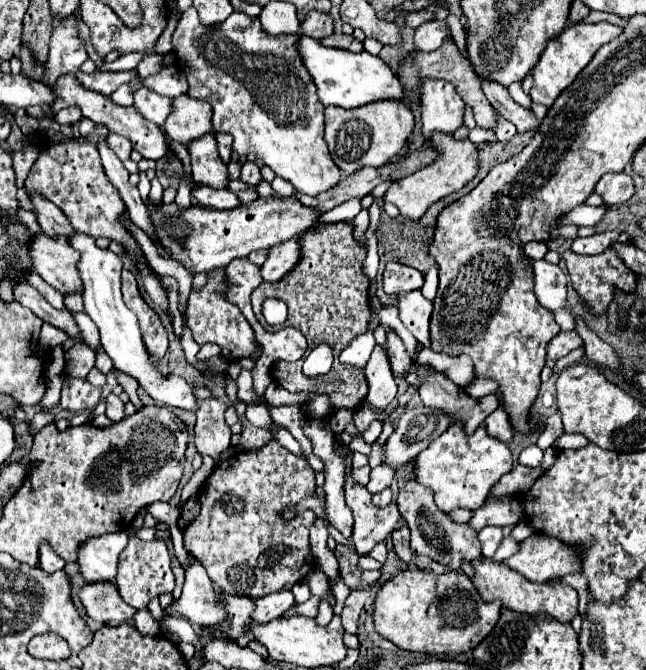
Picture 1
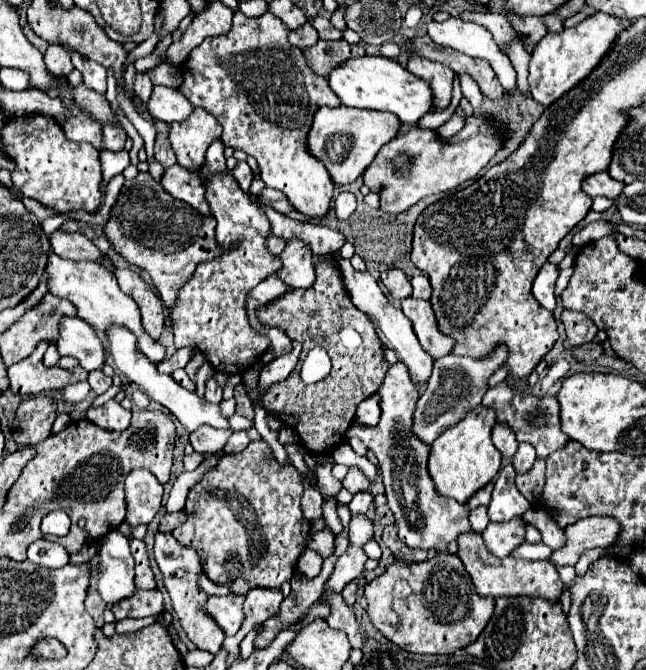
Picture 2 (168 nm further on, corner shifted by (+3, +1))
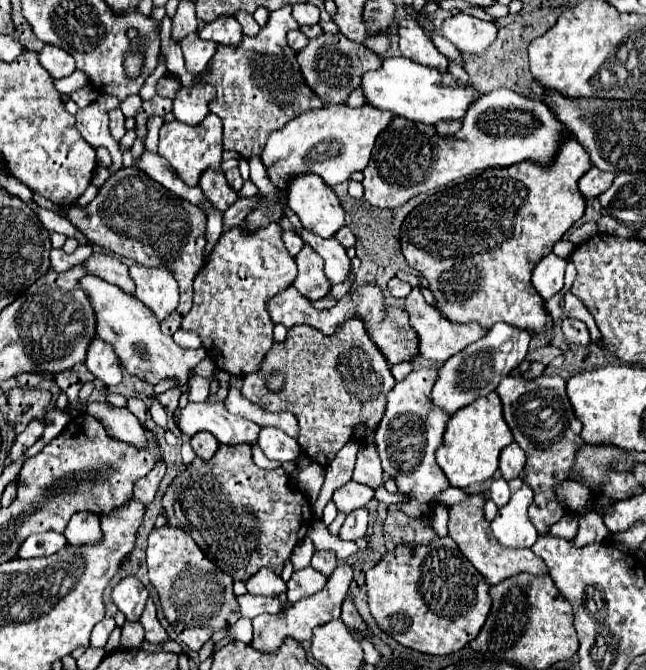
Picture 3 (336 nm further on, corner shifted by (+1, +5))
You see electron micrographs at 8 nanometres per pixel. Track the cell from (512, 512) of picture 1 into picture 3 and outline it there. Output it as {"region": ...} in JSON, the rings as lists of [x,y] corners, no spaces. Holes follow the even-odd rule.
{"region":[[[502,477],[494,479],[494,483],[492,483],[492,487],[490,487],[490,499],[492,499],[498,507],[504,507],[504,505],[508,503],[508,499],[510,499],[510,489],[508,489],[508,483],[506,483]]]}

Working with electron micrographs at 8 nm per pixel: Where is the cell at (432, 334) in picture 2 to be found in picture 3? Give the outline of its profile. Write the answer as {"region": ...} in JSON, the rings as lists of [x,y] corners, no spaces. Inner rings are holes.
{"region":[[[414,287],[412,293],[406,297],[406,311],[408,311],[408,315],[410,315],[410,325],[416,329],[418,337],[420,337],[420,355],[422,355],[424,359],[430,359],[430,361],[436,363],[436,365],[442,365],[442,363],[448,361],[452,355],[456,355],[458,351],[462,351],[464,347],[468,347],[470,343],[482,339],[482,337],[488,333],[488,329],[482,327],[482,325],[478,325],[478,323],[464,323],[464,325],[462,325],[462,323],[452,323],[452,321],[448,321],[438,309],[430,307],[430,305],[424,301],[424,297],[422,297],[422,293],[420,293],[420,287]]]}

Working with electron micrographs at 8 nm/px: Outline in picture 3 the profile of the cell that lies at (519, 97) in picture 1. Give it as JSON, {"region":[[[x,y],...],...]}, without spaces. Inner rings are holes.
{"region":[[[454,15],[444,21],[442,35],[456,45],[456,49],[466,53],[482,55],[488,45],[496,39],[496,25],[488,21],[480,21],[470,15]]]}

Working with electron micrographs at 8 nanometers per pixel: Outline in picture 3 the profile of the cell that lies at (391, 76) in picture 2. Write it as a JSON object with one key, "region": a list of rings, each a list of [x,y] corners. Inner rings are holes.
{"region":[[[406,57],[384,59],[382,69],[378,69],[376,73],[366,73],[366,77],[362,79],[362,91],[370,105],[428,125],[436,125],[438,121],[462,119],[468,107],[480,97],[480,93],[470,83],[464,85],[456,81],[448,71],[442,73],[426,65],[418,65]]]}

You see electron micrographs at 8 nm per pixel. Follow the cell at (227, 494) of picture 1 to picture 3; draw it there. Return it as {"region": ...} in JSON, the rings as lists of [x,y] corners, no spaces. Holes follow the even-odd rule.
{"region":[[[220,445],[220,447],[218,447],[218,451],[216,451],[216,457],[214,457],[214,459],[210,459],[210,461],[194,459],[194,461],[192,461],[192,463],[190,463],[182,473],[180,473],[180,475],[176,475],[176,477],[172,479],[170,487],[166,489],[166,493],[164,493],[164,497],[162,497],[162,507],[164,507],[164,511],[166,511],[168,525],[186,529],[186,531],[192,535],[192,539],[198,543],[198,547],[204,551],[204,555],[206,555],[208,559],[212,559],[212,561],[214,561],[222,571],[230,573],[230,577],[232,577],[234,581],[246,581],[246,579],[250,579],[250,577],[252,577],[258,569],[262,569],[262,567],[272,569],[274,573],[282,573],[284,561],[292,555],[292,549],[296,547],[296,543],[300,543],[300,541],[308,535],[308,529],[310,529],[310,525],[312,525],[312,521],[314,521],[310,501],[308,501],[308,499],[306,499],[298,489],[290,487],[288,477],[286,477],[286,473],[284,473],[284,469],[282,469],[282,467],[278,467],[278,469],[274,469],[274,471],[266,471],[266,469],[256,467],[256,465],[254,465],[254,461],[252,461],[252,451],[250,451],[250,449],[246,449],[246,445],[236,445],[236,447]]]}

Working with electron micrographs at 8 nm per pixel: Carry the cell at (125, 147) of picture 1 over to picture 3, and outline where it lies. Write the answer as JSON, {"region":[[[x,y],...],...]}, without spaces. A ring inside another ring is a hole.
{"region":[[[112,109],[108,113],[108,117],[110,117],[110,133],[112,133],[112,137],[116,141],[120,141],[124,137],[124,133],[126,133],[126,129],[124,129],[124,115],[122,115],[120,109]]]}

